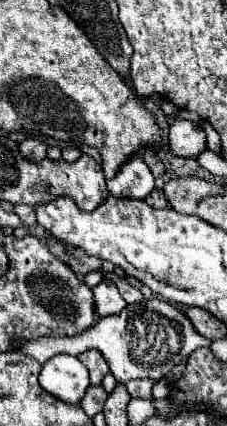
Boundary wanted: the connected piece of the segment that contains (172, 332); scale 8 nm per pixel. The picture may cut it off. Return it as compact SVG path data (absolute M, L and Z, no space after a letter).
M148 298L144 300L144 304L128 304L128 308L124 308L124 312L120 314L100 318L96 326L88 328L80 336L40 338L32 344L22 344L20 352L44 364L46 360L50 360L50 356L56 356L60 352L78 356L80 352L86 350L86 344L92 344L92 348L102 352L102 356L110 366L110 372L118 382L128 382L138 378L152 380L166 378L184 356L190 356L200 346L210 346L210 340L194 330L192 322L180 308L174 308L172 304L160 302L156 298Z

